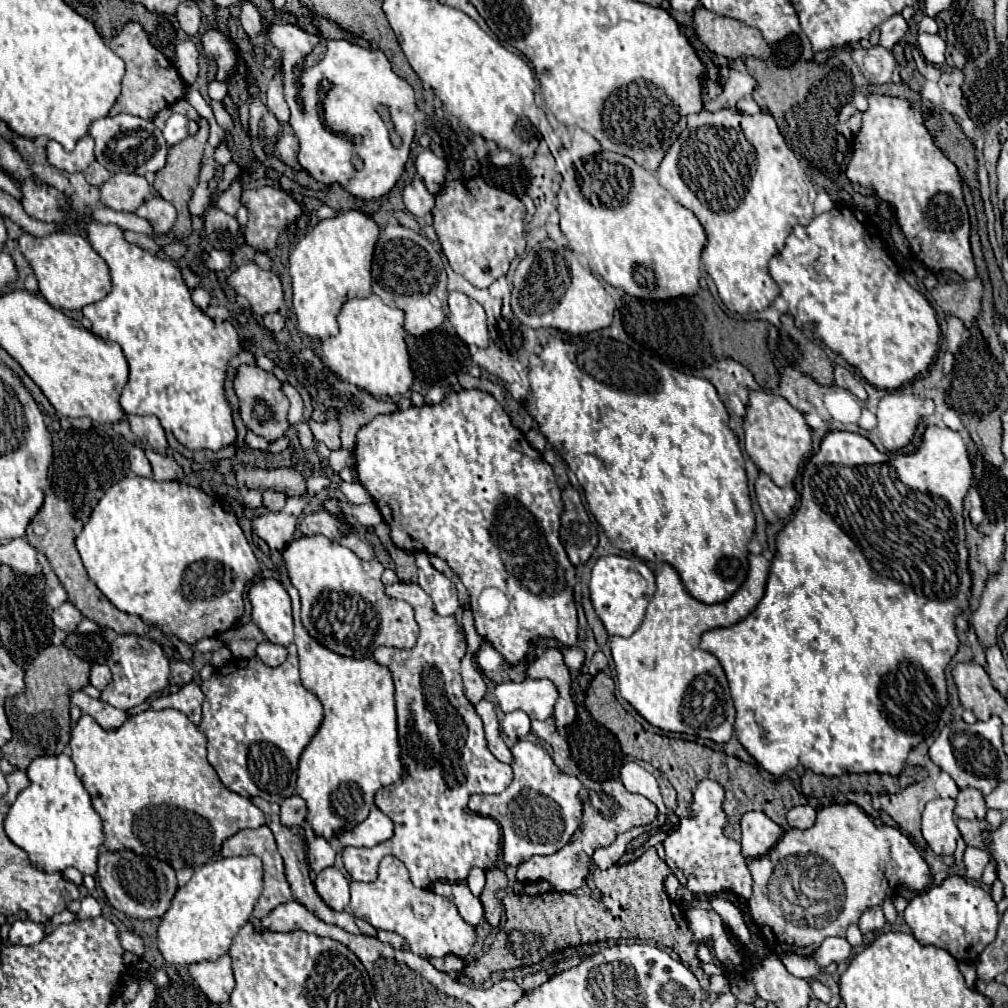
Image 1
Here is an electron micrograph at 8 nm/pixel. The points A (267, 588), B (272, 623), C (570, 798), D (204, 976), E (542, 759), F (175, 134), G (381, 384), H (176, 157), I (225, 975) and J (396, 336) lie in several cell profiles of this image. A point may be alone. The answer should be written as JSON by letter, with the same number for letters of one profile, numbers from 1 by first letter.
{"A":1,"B":1,"C":2,"D":3,"E":2,"F":4,"G":5,"H":6,"I":3,"J":5}

